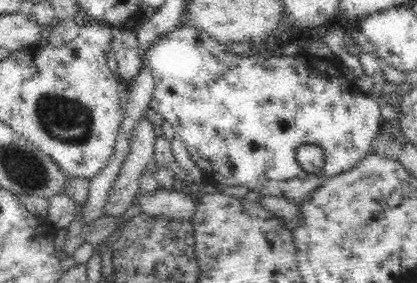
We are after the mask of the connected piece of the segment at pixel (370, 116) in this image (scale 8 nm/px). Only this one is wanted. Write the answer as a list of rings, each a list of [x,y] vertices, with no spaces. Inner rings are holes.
[[[180,26],[174,31],[165,33],[159,37],[147,50],[141,50],[142,63],[149,66],[151,74],[155,82],[153,95],[149,103],[149,107],[159,113],[165,121],[168,121],[175,128],[175,133],[181,141],[185,141],[187,151],[193,161],[199,166],[205,180],[216,185],[224,186],[243,186],[249,188],[251,192],[260,193],[263,196],[284,197],[301,204],[307,201],[322,184],[325,179],[335,177],[340,173],[345,173],[349,169],[353,169],[358,161],[372,151],[372,139],[375,137],[377,130],[380,128],[384,120],[381,118],[379,103],[369,94],[363,94],[355,87],[354,83],[347,80],[346,75],[339,73],[337,66],[325,59],[319,59],[312,55],[299,54],[296,56],[261,55],[256,53],[251,56],[237,55],[231,51],[227,51],[227,46],[219,44],[213,37],[207,33],[201,32],[193,27]],[[357,95],[357,107],[345,107],[345,103],[349,103],[349,99],[355,99]],[[303,144],[315,144],[323,150],[325,154],[325,165],[323,167],[323,175],[315,175],[307,173],[296,160],[296,149]]]

